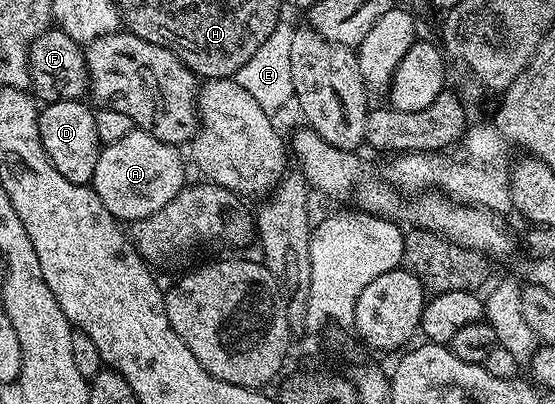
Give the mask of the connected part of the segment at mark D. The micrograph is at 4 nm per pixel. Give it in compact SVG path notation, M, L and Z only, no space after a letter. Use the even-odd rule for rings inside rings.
M72 99L46 103L39 111L39 137L51 165L72 183L92 184L95 161L99 161L102 144L99 133L95 133L94 108L88 102ZM89 106L89 107L88 107Z

